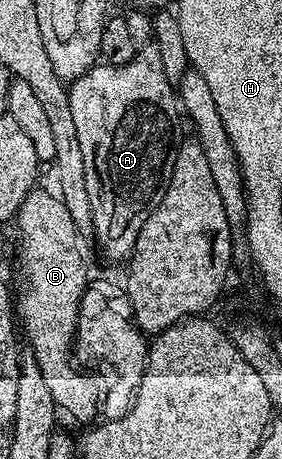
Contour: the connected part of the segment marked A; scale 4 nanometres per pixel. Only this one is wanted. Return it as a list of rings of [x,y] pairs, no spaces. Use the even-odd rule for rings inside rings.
[[[151,42],[141,45],[138,53],[126,64],[95,63],[83,76],[75,77],[68,91],[76,134],[80,137],[80,150],[84,150],[88,202],[92,206],[94,223],[93,239],[98,239],[108,259],[125,261],[136,246],[136,238],[140,238],[144,222],[148,222],[148,214],[160,206],[160,198],[164,198],[164,190],[168,190],[172,178],[172,166],[176,166],[180,103],[175,85],[168,82],[158,45]]]

